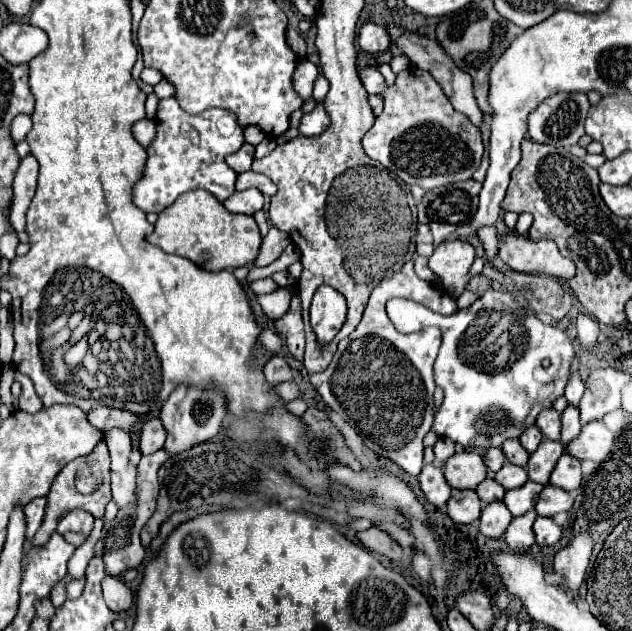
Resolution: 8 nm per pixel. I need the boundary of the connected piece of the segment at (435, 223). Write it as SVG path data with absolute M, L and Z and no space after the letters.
M470 179L426 191L424 199L418 203L418 221L430 227L434 245L452 239L456 227L474 217L480 189L482 183Z

